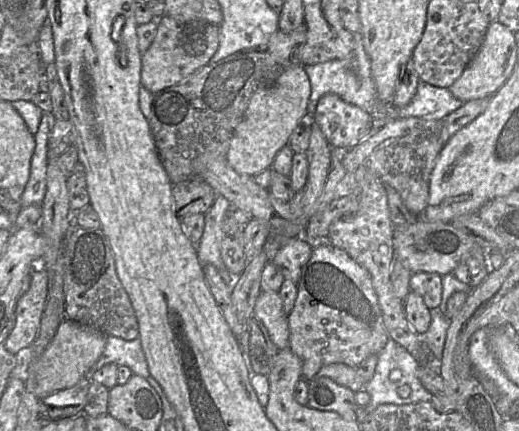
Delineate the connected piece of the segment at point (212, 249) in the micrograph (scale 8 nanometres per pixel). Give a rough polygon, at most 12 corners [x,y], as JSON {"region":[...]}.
{"region":[[216,195],[195,245],[202,267],[214,265],[233,290],[235,278],[220,255],[222,223],[230,205]]}

